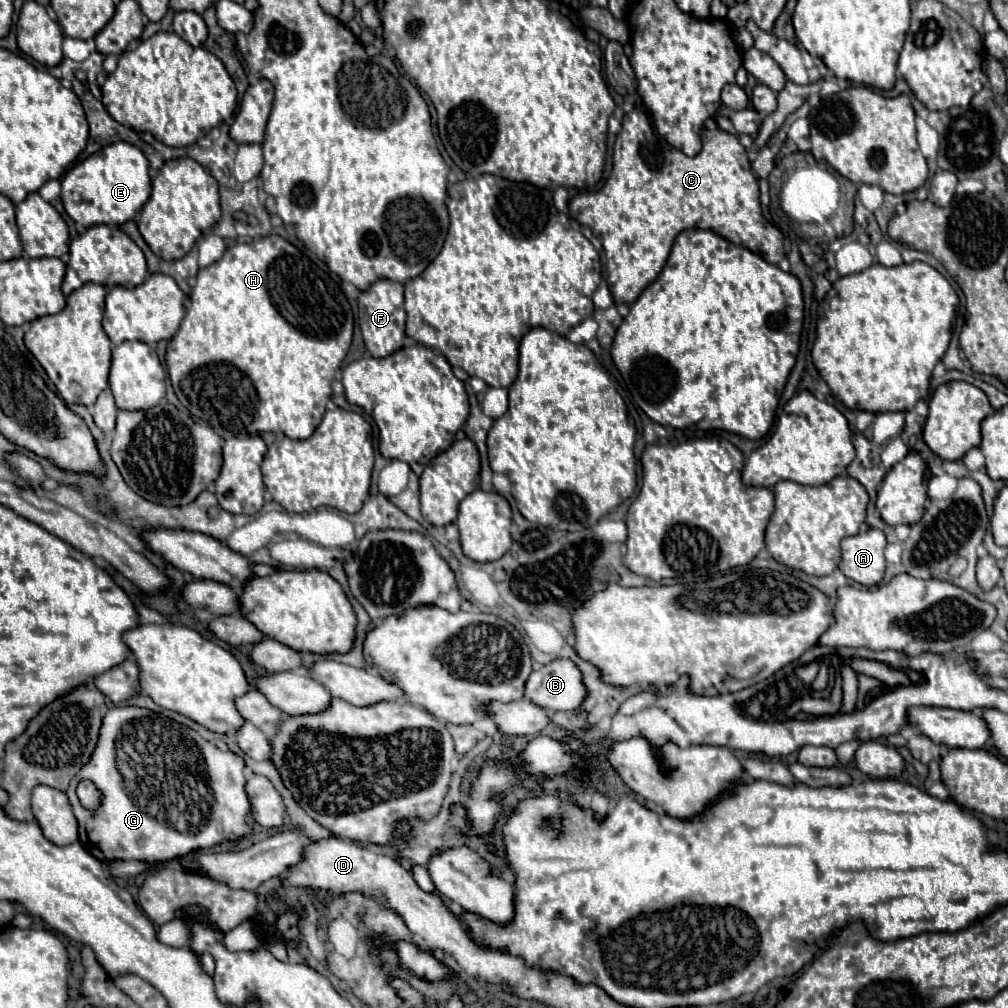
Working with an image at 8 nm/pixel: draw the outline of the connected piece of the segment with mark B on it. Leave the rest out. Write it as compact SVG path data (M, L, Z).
M554 660L534 670L524 684L524 698L542 710L576 710L586 696L580 670L570 660Z

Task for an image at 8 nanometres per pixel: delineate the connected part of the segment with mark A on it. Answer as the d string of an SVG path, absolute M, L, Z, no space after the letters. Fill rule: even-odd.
M868 528L856 536L844 538L840 546L842 546L840 570L844 572L844 576L864 586L874 586L882 580L886 570L884 562L886 536L882 530Z

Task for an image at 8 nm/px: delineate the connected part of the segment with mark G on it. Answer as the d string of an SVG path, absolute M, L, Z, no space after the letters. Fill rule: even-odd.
M138 706L110 708L102 720L98 746L90 762L76 774L68 788L68 800L78 820L79 838L87 840L85 848L98 860L142 860L150 866L168 864L196 850L212 848L224 838L242 838L250 832L250 802L244 790L244 758L234 752L222 752L198 732L174 724L152 710ZM80 780L90 780L100 790L102 800L96 810L84 808L76 796Z

